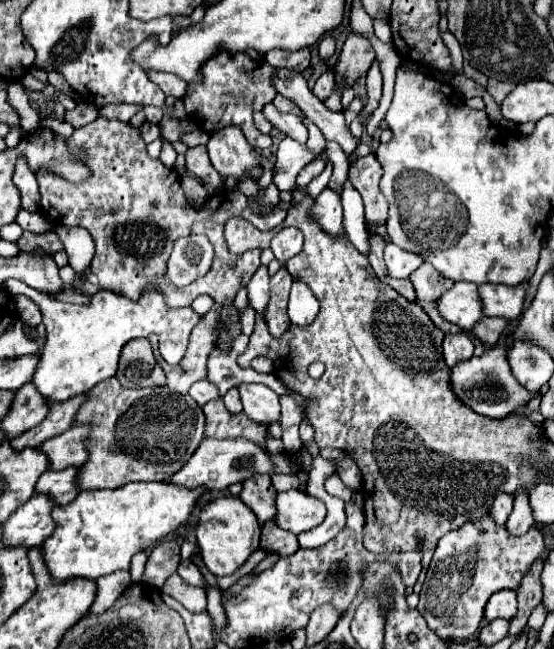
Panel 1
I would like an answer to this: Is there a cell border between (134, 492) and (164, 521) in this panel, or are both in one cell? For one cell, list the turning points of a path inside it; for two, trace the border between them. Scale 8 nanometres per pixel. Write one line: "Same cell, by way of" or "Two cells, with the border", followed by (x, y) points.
Same cell, by way of (143, 511)

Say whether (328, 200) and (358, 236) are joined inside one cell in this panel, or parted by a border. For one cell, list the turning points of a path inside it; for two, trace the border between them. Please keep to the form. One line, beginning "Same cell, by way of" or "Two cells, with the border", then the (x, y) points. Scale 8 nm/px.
Two cells, with the border (341, 195), (341, 203), (343, 208), (343, 225), (346, 229), (346, 235)

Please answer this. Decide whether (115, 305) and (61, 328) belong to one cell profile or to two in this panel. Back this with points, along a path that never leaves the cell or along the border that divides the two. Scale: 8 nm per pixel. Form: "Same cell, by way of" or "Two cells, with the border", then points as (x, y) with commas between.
Same cell, by way of (88, 319)

